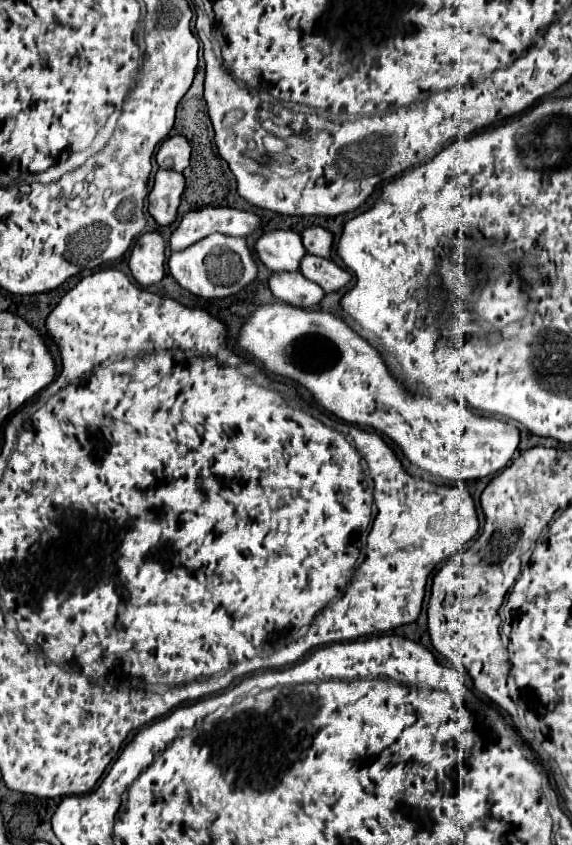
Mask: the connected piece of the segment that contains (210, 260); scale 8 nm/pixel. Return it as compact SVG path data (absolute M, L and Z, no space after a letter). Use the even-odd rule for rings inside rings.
M211 234L199 240L187 250L173 252L169 258L171 276L181 288L201 298L227 298L249 286L257 278L257 262L245 242L245 238L231 238L223 234Z

